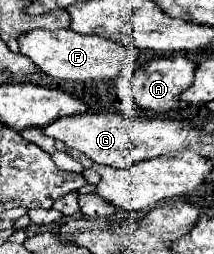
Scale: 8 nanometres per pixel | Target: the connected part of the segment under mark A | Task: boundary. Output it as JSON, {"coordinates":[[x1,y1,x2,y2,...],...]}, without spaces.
{"coordinates":[[172,55,172,57,160,57,152,59,146,63,144,69,136,69,132,77,132,99,138,107,148,109,148,111,170,111,178,107,180,93,188,89,194,81,194,71,196,63,190,57,182,55]]}

